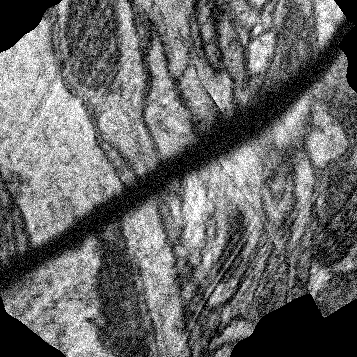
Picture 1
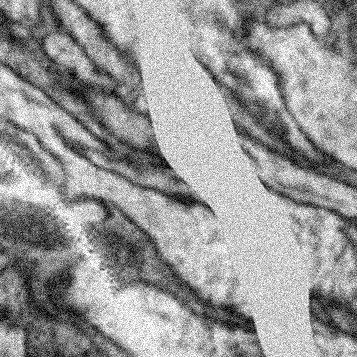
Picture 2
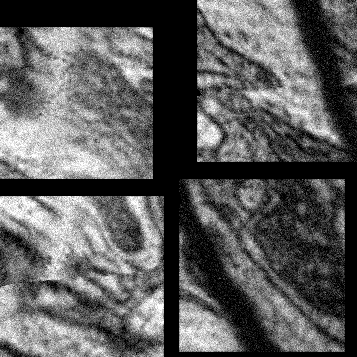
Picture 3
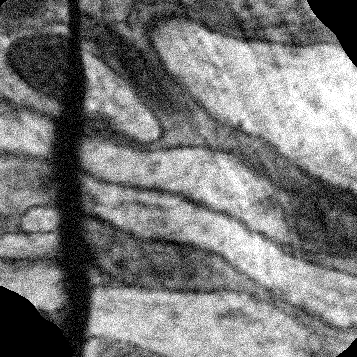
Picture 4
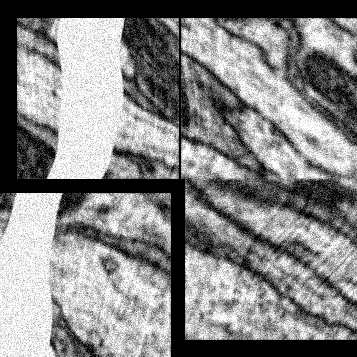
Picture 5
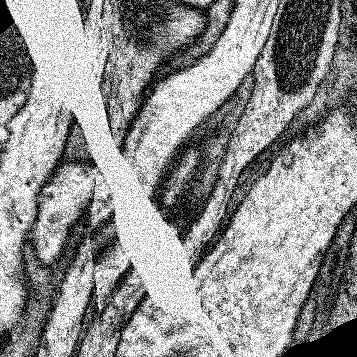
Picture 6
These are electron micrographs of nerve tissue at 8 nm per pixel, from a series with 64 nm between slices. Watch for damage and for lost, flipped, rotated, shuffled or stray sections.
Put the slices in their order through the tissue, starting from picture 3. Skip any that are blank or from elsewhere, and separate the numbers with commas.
3, 1, 5, 6, 4, 2

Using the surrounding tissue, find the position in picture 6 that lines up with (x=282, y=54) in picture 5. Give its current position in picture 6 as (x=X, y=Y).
(x=0, y=132)

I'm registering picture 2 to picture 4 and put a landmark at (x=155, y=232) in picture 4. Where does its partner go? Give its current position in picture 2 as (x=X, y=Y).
(x=263, y=147)

